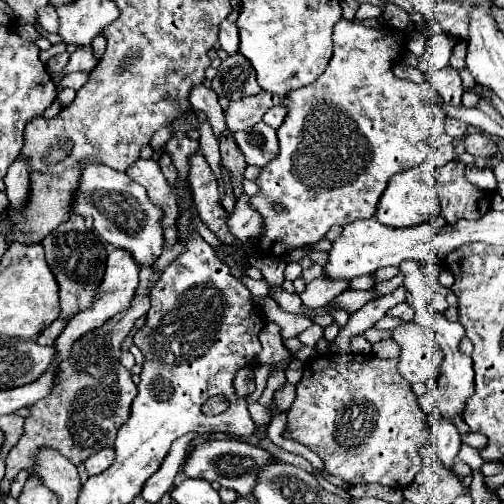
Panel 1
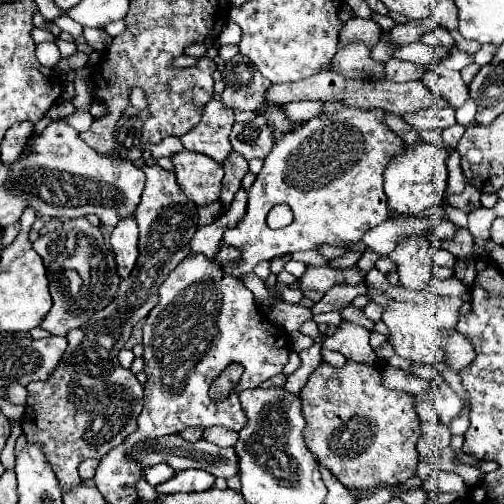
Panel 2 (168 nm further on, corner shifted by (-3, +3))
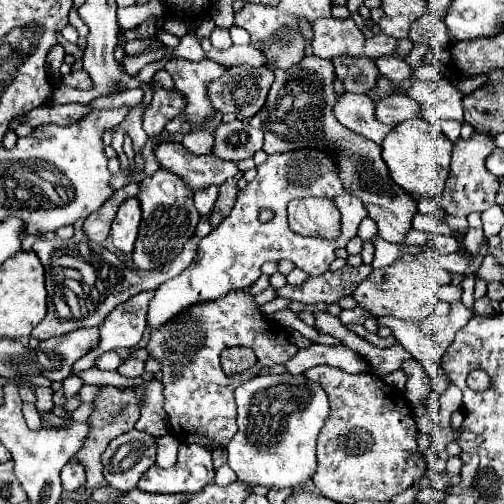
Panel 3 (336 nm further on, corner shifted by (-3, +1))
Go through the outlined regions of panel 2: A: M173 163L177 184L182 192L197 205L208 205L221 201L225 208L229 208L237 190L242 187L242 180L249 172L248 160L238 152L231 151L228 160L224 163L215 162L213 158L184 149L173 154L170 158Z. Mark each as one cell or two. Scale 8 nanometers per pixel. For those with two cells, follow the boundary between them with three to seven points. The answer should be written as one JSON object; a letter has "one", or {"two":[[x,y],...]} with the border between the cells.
{"A":{"two":[[222,163],[223,177],[218,196],[219,200]]}}

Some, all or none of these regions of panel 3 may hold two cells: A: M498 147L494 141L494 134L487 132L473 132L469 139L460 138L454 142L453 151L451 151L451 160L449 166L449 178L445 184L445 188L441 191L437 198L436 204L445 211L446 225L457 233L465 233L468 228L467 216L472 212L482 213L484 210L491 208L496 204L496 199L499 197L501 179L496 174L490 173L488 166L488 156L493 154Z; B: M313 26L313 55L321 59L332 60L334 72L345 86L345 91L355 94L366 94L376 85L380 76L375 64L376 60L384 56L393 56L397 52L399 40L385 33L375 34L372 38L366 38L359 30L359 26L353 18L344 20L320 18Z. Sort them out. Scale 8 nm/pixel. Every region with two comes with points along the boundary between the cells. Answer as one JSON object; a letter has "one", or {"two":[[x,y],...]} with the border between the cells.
{"A":"one","B":{"two":[[331,59],[337,55],[348,54],[366,56],[374,61]]}}

